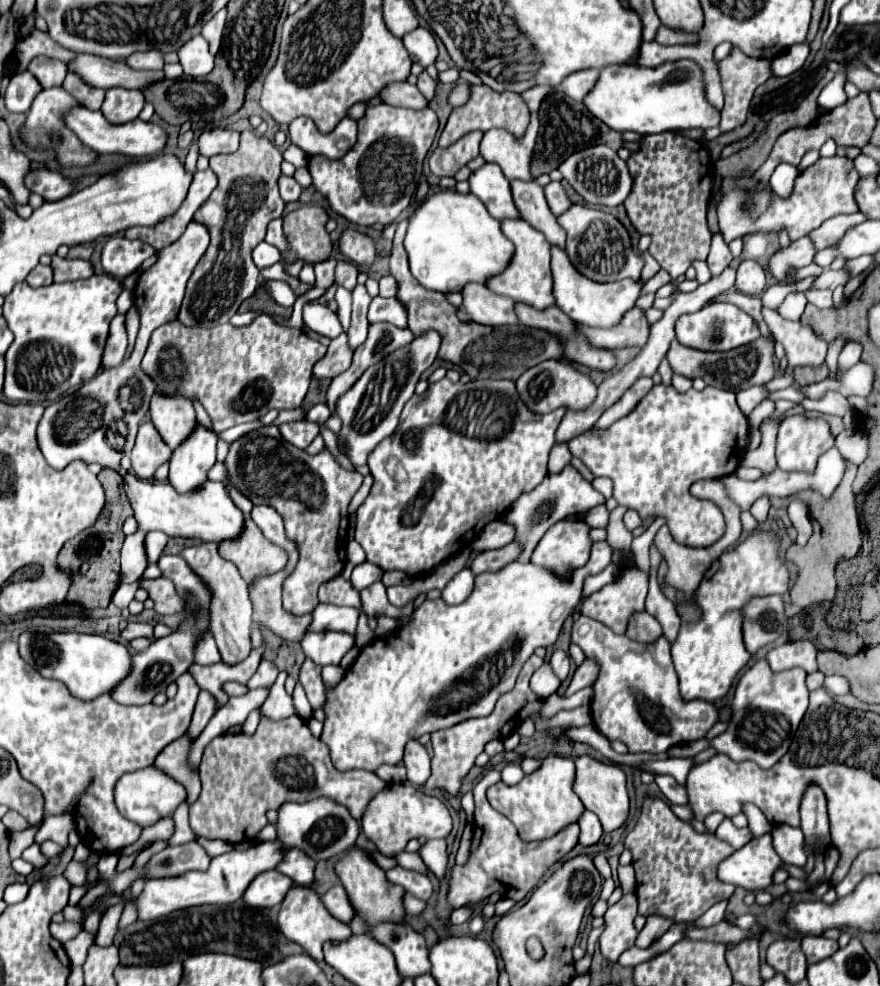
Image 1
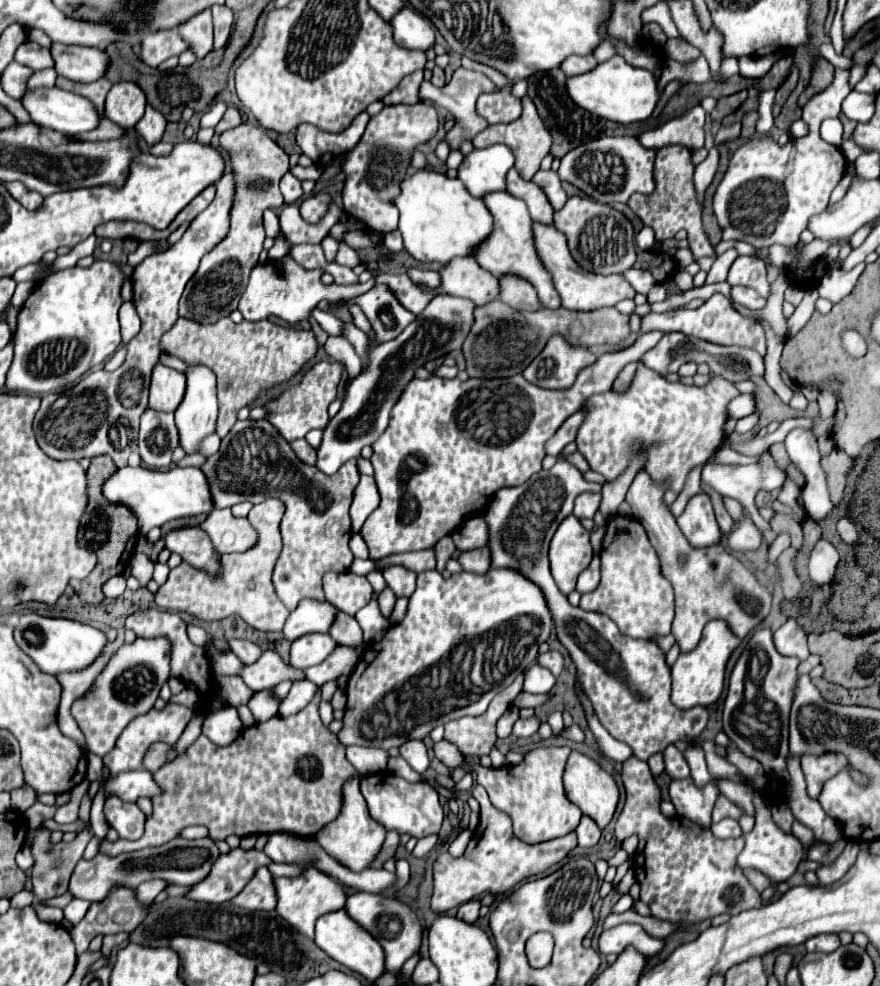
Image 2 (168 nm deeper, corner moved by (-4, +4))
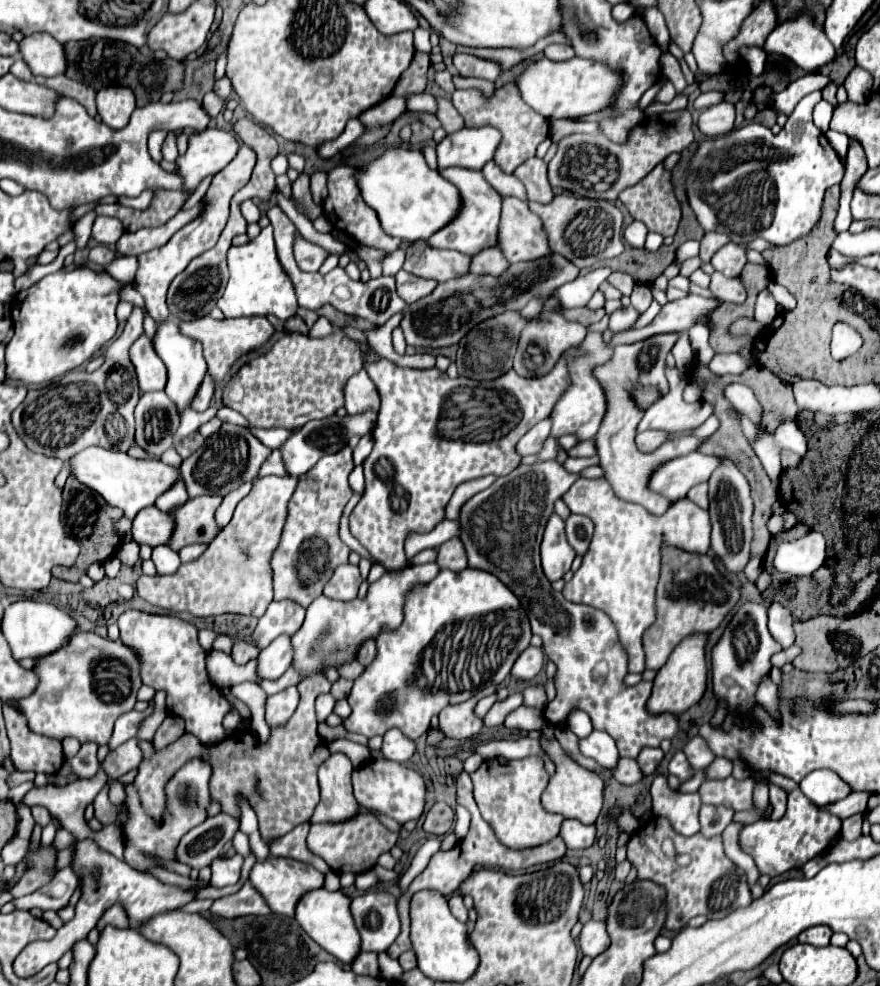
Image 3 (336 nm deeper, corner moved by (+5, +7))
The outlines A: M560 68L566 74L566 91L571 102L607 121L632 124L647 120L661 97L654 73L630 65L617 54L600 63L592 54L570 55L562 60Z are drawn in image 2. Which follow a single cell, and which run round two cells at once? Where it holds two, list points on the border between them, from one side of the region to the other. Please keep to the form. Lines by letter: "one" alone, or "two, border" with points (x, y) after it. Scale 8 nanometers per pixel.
A: two, border (598, 64), (580, 74), (566, 76)

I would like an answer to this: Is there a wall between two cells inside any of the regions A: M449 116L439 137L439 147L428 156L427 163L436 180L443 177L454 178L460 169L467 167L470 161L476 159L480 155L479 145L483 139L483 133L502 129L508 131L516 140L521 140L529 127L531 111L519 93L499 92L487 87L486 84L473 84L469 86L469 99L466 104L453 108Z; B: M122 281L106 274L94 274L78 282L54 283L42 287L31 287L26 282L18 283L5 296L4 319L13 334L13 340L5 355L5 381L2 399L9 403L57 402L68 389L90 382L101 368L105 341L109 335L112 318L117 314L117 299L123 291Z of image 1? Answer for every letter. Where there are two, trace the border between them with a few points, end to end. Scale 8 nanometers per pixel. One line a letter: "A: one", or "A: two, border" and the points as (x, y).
A: two, border (482, 133), (479, 130), (472, 130), (452, 145), (439, 147)
B: one

